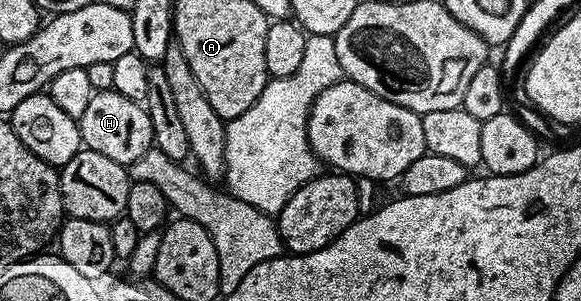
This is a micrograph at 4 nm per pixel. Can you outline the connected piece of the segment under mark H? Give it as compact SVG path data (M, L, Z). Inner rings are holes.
M112 90L94 91L91 102L87 102L87 110L83 110L79 123L82 145L95 150L95 154L111 158L111 162L132 166L139 158L143 158L143 154L147 154L149 148L154 147L151 118L144 103L123 98L123 94Z

